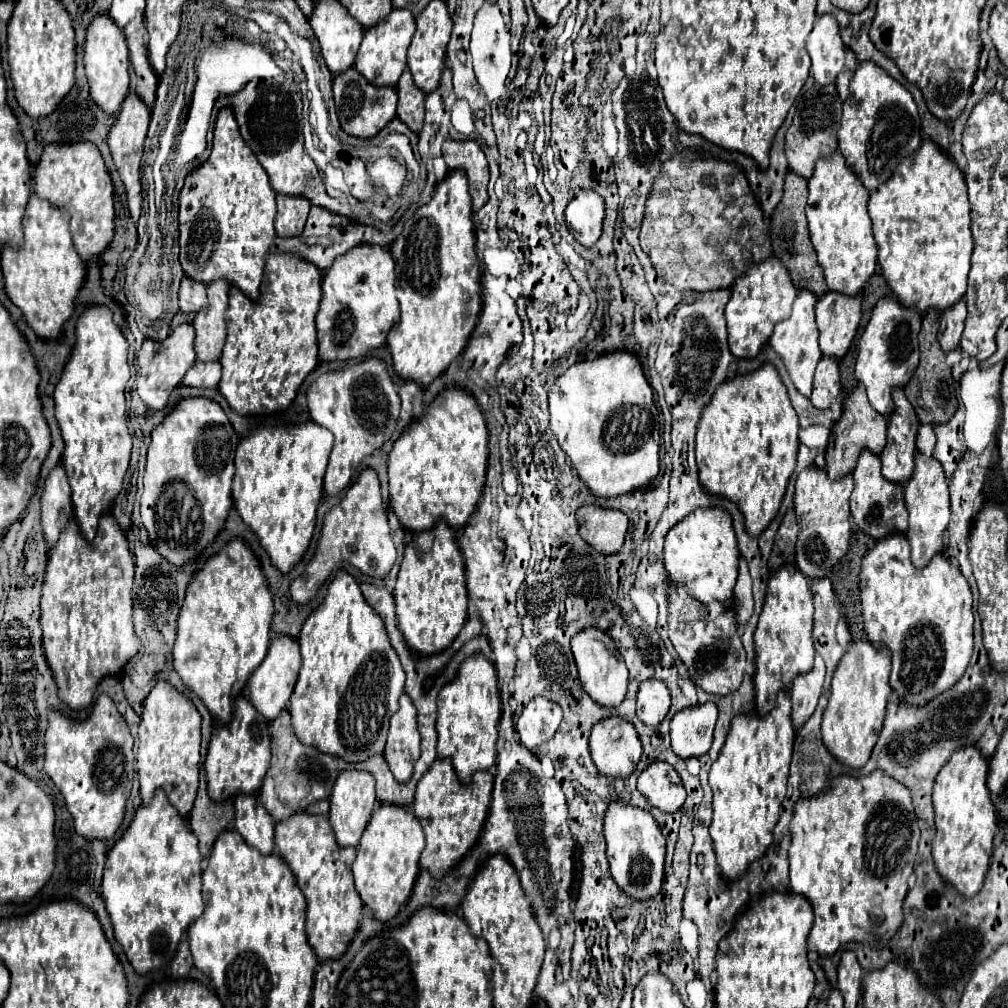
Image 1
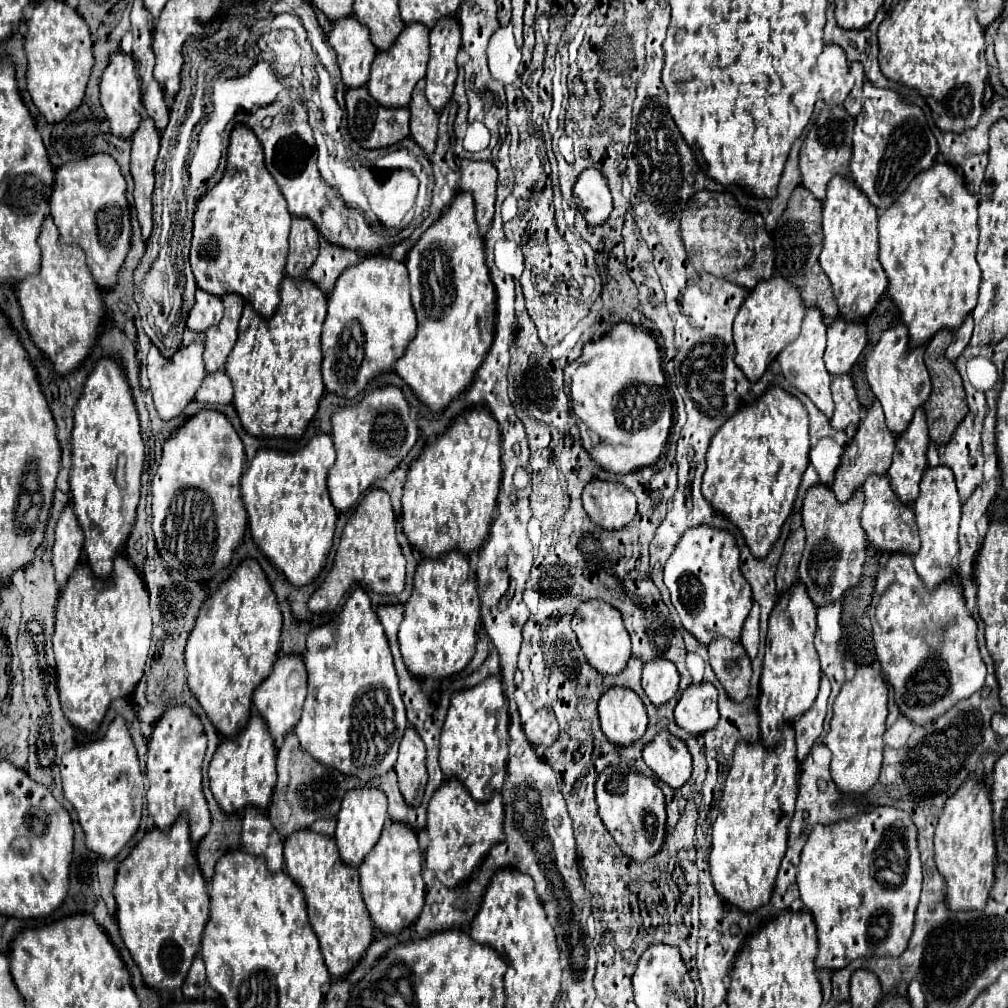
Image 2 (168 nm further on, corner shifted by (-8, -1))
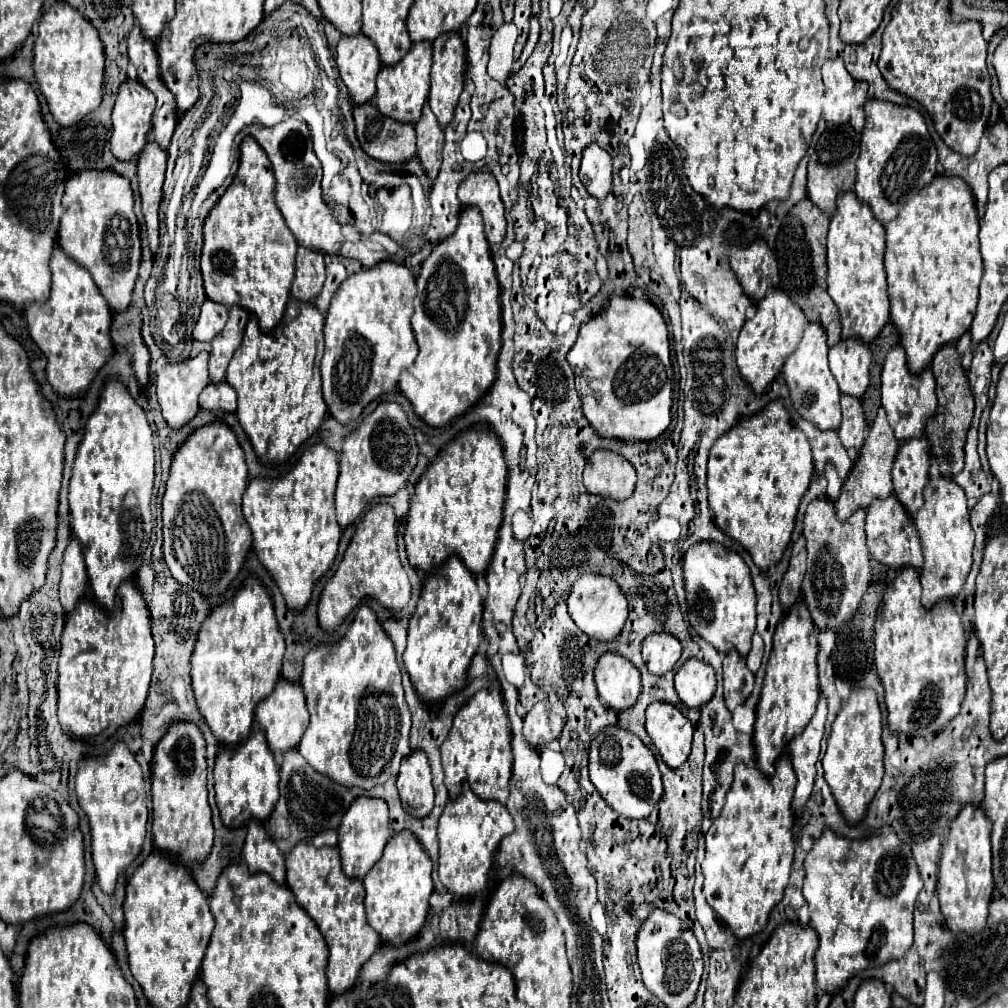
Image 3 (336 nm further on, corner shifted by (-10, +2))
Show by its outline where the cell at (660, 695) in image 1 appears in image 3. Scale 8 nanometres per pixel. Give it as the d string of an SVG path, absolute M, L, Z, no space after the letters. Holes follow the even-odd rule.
M667 633L649 635L643 641L643 661L653 675L667 675L681 657L681 643Z

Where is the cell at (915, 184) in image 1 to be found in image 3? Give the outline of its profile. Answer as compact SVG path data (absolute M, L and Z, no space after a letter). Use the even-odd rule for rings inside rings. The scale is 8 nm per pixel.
M935 175L935 179L923 187L923 191L919 191L919 195L915 195L915 199L911 199L911 203L907 203L903 207L903 211L899 211L899 215L885 225L885 243L887 243L887 251L885 251L885 269L887 269L887 283L889 283L889 299L891 299L891 321L895 323L895 327L899 329L901 335L901 347L907 353L907 363L911 367L913 373L921 373L925 369L925 365L931 363L935 351L949 343L949 341L957 341L971 325L973 317L975 317L975 307L977 307L977 297L979 297L979 283L981 283L981 275L983 275L983 263L981 263L981 253L979 253L979 217L975 211L975 197L971 195L971 189L967 187L967 183L963 183L963 179L959 177L951 177L951 175Z

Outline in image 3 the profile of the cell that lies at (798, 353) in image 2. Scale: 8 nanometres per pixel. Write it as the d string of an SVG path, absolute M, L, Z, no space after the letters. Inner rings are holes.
M807 323L803 339L799 347L785 359L783 379L791 391L791 399L795 409L809 421L813 421L819 429L837 429L841 423L841 407L839 397L841 391L835 383L835 377L829 371L827 361L827 333L819 323Z

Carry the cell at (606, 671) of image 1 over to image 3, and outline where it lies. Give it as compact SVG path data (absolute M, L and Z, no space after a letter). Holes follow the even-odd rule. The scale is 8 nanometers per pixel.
M591 573L583 575L581 579L577 579L573 583L567 605L569 605L569 615L575 621L575 625L589 639L595 639L599 643L617 639L621 635L621 631L625 627L625 621L627 621L627 611L629 611L627 609L627 599L625 599L623 591L619 589L619 585L605 575L591 575Z

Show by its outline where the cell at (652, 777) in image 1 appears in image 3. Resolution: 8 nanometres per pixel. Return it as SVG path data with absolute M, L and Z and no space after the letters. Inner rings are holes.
M651 703L645 729L667 767L679 769L689 759L693 725L671 703Z

